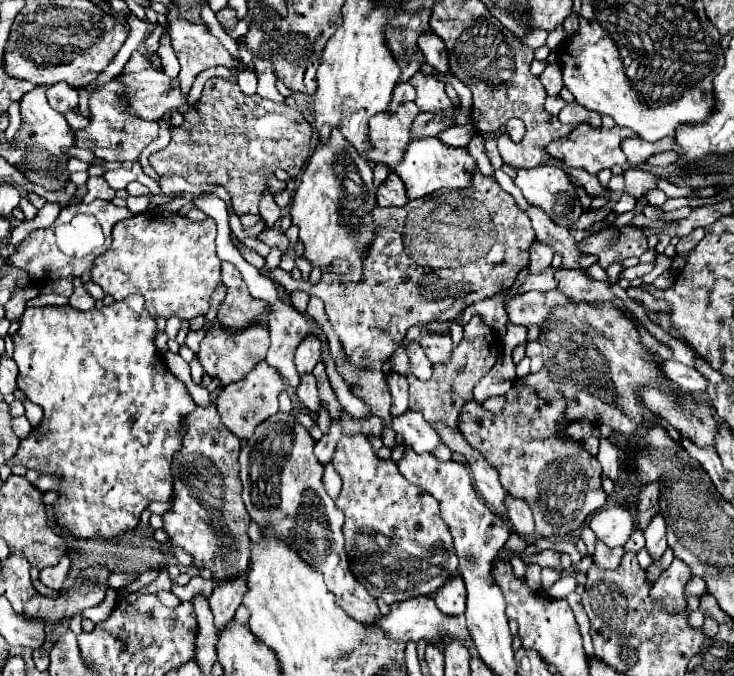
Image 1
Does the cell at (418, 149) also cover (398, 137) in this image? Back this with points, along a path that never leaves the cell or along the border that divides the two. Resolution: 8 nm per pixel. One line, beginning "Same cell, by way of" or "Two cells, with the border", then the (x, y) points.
Two cells, with the border (393, 172), (395, 166), (398, 166), (398, 163), (404, 158), (411, 140)

